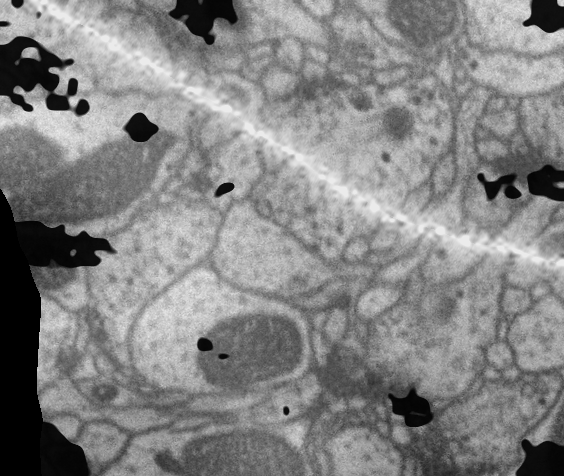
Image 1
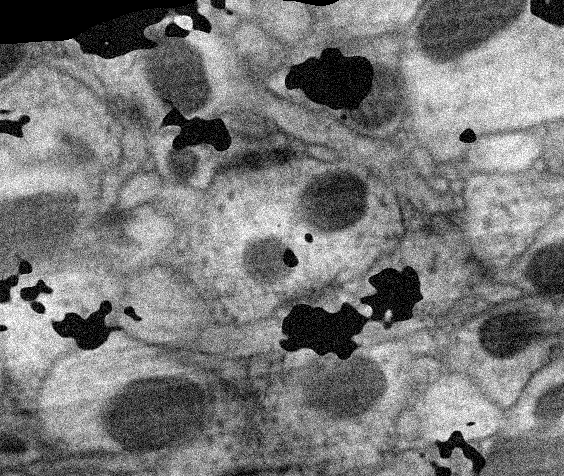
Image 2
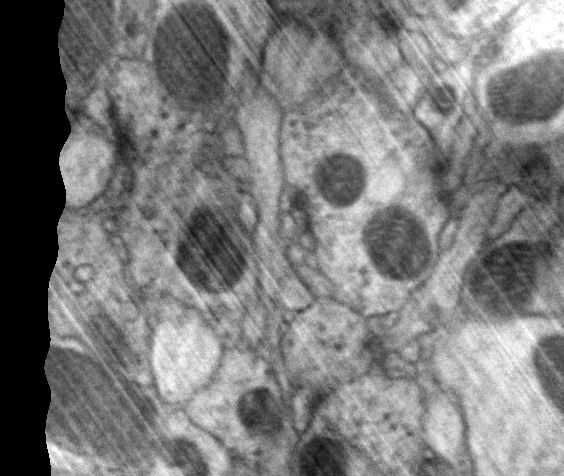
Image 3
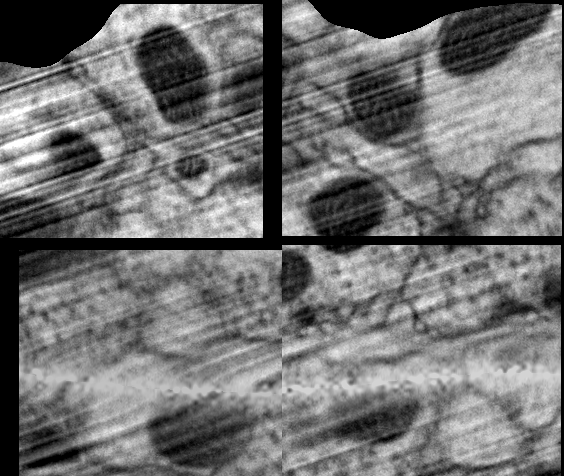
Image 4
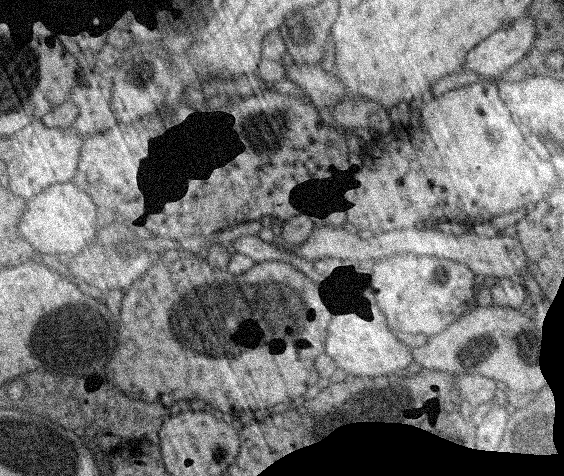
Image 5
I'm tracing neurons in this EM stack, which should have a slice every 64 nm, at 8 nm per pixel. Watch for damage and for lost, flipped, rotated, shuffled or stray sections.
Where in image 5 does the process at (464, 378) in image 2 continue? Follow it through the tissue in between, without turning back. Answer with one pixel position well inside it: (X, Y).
(360, 340)

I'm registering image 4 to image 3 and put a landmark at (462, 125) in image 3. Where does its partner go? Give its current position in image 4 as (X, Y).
(214, 150)

